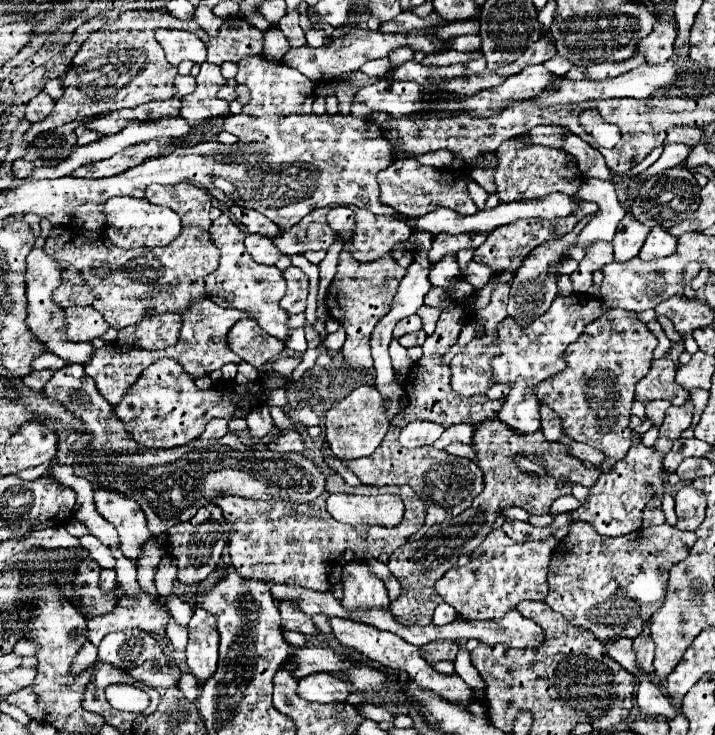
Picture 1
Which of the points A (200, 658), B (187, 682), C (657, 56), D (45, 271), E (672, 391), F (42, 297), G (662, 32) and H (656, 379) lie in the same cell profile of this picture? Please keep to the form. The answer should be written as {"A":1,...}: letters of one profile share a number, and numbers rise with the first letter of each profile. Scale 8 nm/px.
{"A":1,"B":2,"C":3,"D":4,"E":5,"F":4,"G":3,"H":5}

